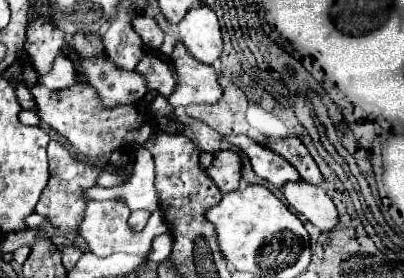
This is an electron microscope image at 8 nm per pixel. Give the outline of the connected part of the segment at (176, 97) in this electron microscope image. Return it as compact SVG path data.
M177 42L171 60L175 64L175 72L181 76L181 84L169 96L169 104L173 108L185 108L189 104L197 104L199 100L209 100L207 104L213 104L223 96L215 68L195 60L181 42Z

